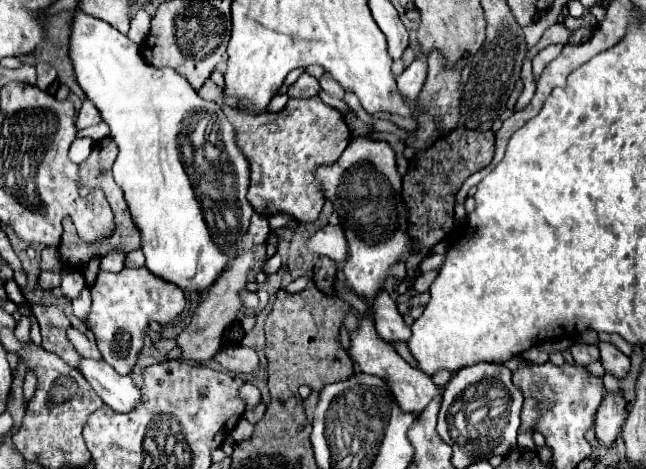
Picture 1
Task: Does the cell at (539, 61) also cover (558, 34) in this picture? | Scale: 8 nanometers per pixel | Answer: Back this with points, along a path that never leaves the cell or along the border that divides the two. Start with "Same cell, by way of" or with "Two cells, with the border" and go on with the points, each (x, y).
Two cells, with the border (531, 59), (533, 59), (540, 51), (542, 51), (550, 45), (565, 45)

